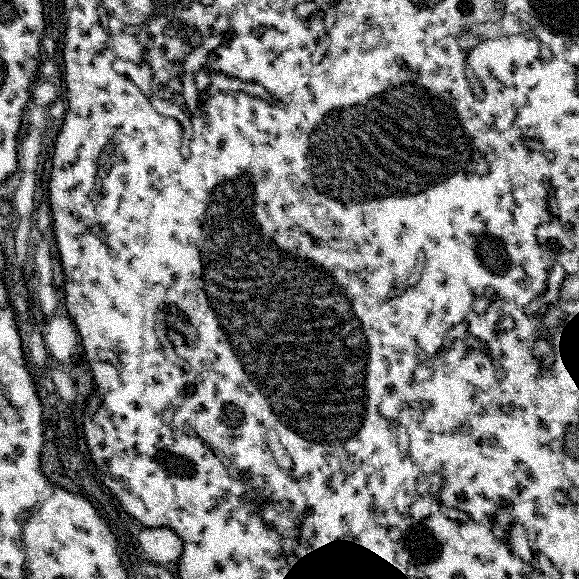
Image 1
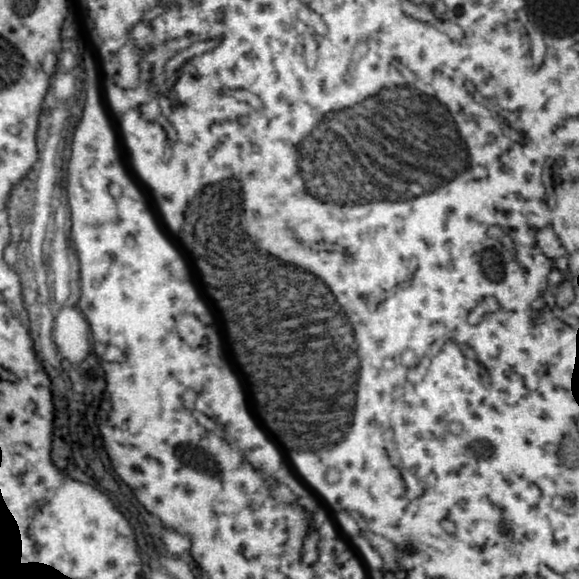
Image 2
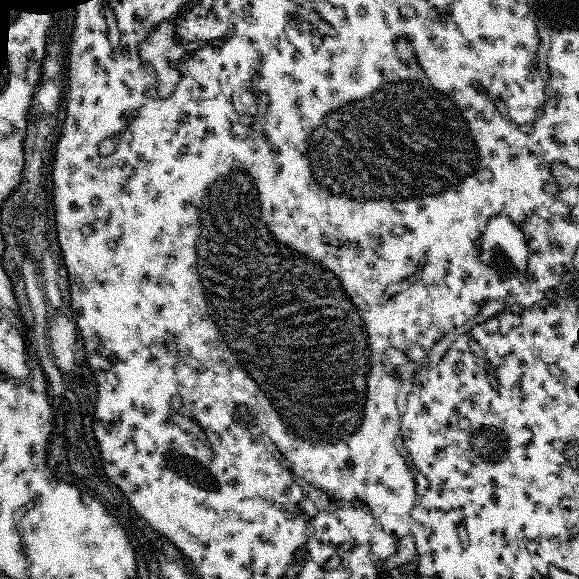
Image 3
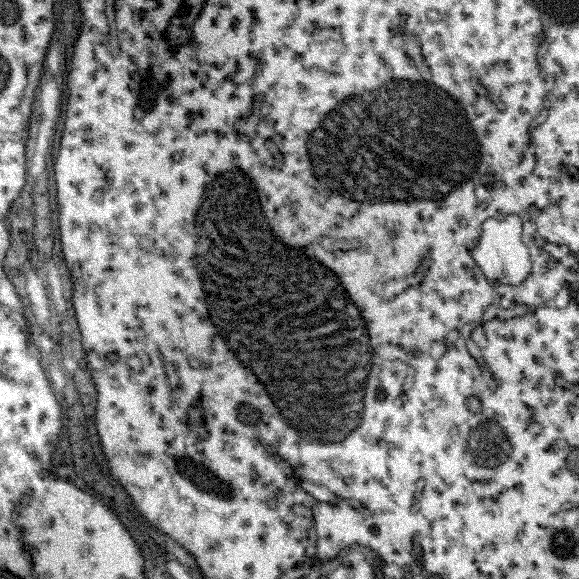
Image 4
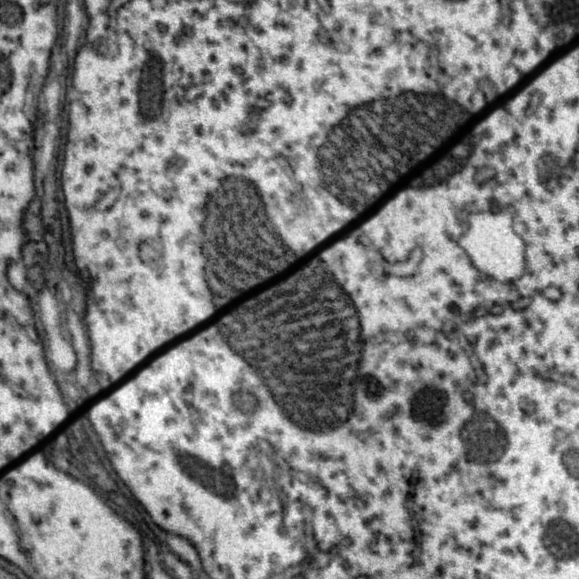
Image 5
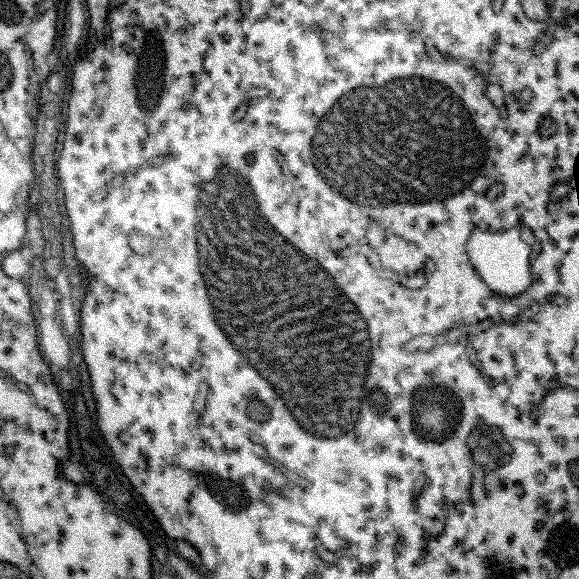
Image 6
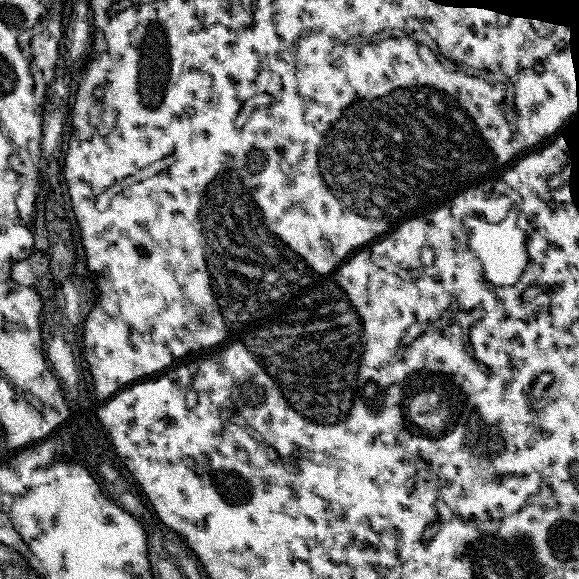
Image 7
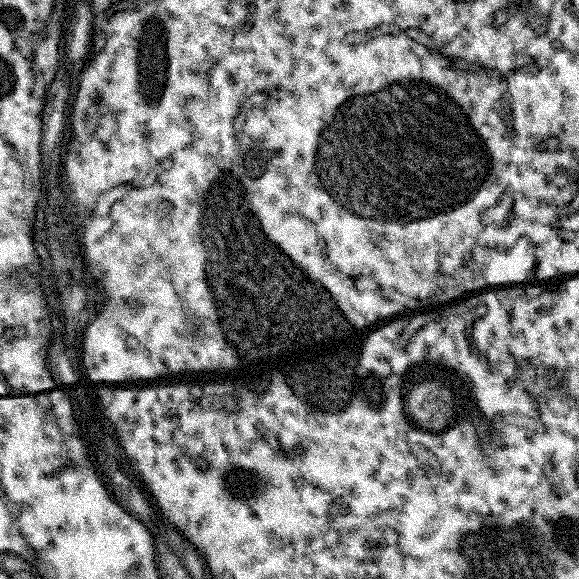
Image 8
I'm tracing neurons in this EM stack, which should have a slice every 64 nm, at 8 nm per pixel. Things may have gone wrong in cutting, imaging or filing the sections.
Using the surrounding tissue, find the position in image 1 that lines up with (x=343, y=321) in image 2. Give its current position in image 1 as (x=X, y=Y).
(x=353, y=316)

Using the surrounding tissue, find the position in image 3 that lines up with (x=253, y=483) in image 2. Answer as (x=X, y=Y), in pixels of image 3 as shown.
(x=238, y=491)

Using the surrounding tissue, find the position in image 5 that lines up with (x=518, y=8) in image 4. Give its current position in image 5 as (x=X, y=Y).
(x=528, y=21)

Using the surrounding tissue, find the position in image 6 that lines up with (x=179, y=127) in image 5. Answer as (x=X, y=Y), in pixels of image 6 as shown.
(x=175, y=121)

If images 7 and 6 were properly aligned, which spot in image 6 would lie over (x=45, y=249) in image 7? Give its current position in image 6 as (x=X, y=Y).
(x=41, y=242)

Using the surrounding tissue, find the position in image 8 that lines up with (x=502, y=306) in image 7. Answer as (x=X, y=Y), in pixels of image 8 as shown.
(x=506, y=303)

